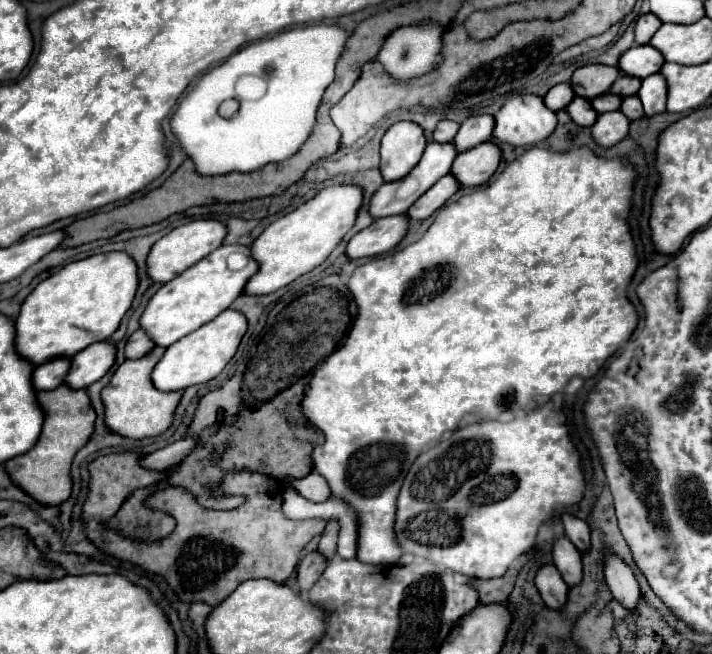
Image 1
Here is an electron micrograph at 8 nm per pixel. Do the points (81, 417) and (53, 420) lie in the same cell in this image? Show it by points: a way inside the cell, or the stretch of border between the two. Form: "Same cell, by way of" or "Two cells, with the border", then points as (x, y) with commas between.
Same cell, by way of (67, 426)

